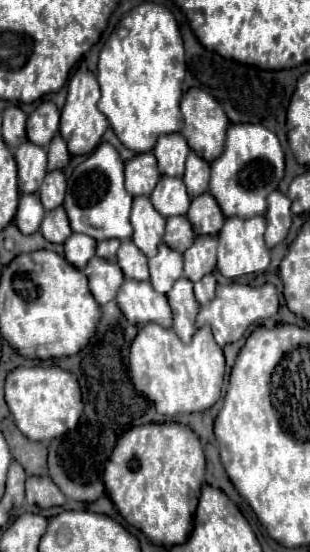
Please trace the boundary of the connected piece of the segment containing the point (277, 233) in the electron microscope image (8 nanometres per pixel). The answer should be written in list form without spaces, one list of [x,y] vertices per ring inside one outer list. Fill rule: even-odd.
[[[273,191],[267,197],[267,231],[265,231],[265,244],[269,249],[279,245],[291,227],[291,203],[281,191]]]

